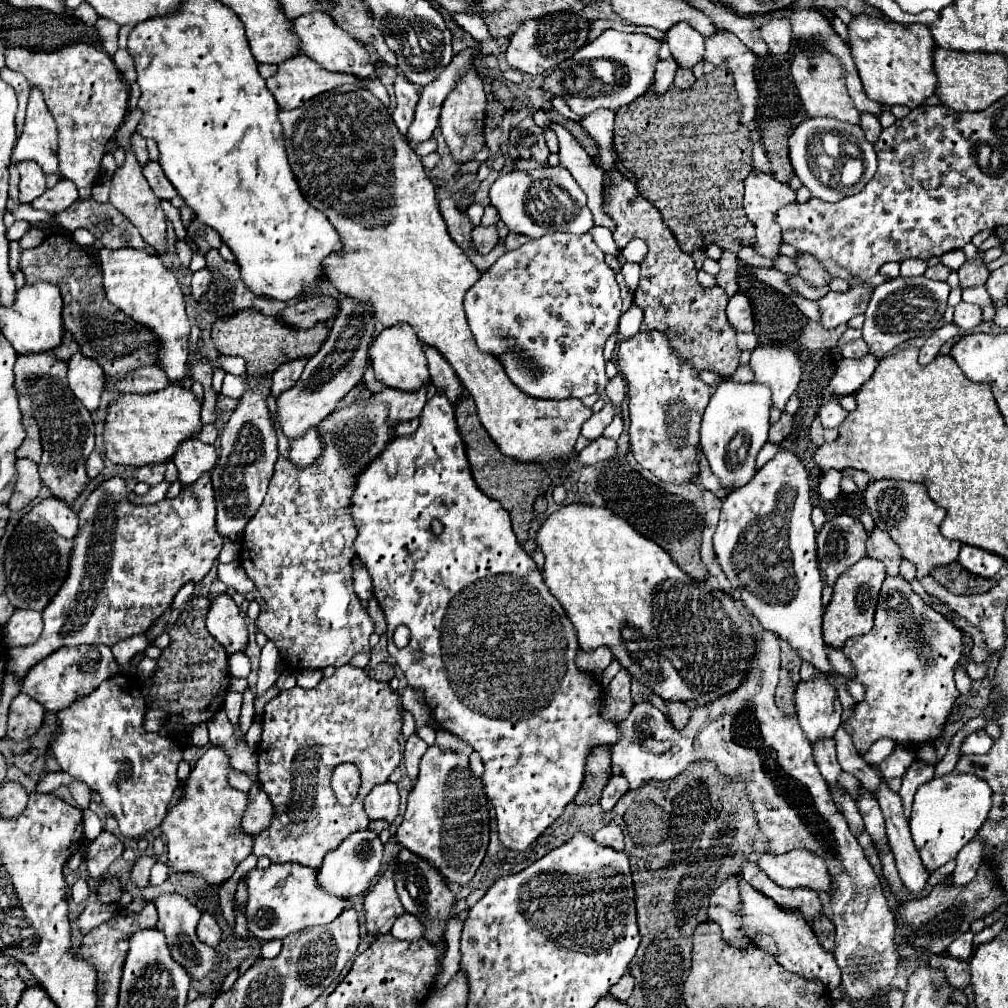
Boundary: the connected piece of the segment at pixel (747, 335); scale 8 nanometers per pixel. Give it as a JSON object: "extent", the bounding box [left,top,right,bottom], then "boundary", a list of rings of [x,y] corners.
{"extent":[737,332,757,350],"boundary":[[[739,332],[737,334],[737,344],[741,350],[755,350],[757,346],[757,338],[753,332]]]}

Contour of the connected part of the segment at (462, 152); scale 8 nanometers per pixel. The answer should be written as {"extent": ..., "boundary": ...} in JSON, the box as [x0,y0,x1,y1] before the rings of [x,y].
{"extent":[439,66,485,162],"boundary":[[[471,66],[455,84],[455,88],[449,92],[445,98],[445,104],[441,106],[441,116],[439,116],[439,126],[443,132],[443,138],[453,154],[455,160],[459,162],[469,162],[475,152],[483,150],[485,138],[483,138],[483,114],[485,114],[485,90],[483,82],[477,74],[477,70]]]}

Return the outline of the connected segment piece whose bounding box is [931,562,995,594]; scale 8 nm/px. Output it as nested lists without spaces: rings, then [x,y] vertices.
[[[953,562],[949,566],[941,566],[941,568],[933,568],[931,576],[949,592],[955,594],[981,594],[993,588],[995,580],[985,580],[979,578],[971,572],[967,572],[965,568],[961,568],[961,564]]]

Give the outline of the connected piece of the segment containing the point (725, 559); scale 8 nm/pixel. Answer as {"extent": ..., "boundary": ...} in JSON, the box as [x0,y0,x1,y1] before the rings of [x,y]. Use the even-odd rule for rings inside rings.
{"extent":[713,450,857,720],"boundary":[[[779,450],[755,476],[747,486],[741,486],[741,490],[733,490],[721,506],[721,518],[719,526],[713,536],[715,554],[721,562],[721,568],[725,570],[727,578],[733,584],[733,590],[741,594],[741,600],[745,602],[745,608],[759,620],[759,624],[787,640],[803,660],[811,662],[817,670],[833,676],[837,696],[843,706],[841,720],[849,718],[849,710],[857,704],[849,690],[847,680],[833,670],[829,658],[827,658],[827,646],[821,636],[821,622],[823,622],[823,606],[821,606],[821,576],[817,570],[817,558],[815,558],[815,528],[811,524],[811,488],[809,488],[809,472],[801,464],[801,460],[787,452]]]}

